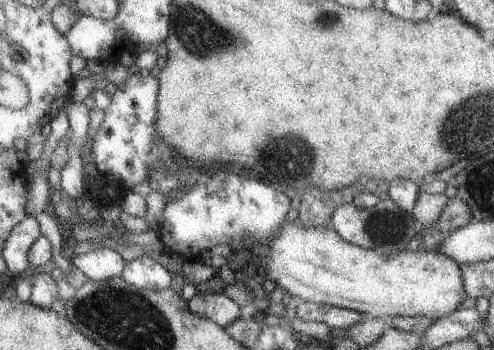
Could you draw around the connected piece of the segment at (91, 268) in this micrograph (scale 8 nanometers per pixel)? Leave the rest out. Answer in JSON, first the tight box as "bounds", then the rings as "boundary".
{"bounds":[73,248,126,281],"boundary":[[[100,248],[73,256],[76,265],[89,280],[103,281],[120,277],[126,268],[126,260],[116,250]]]}

